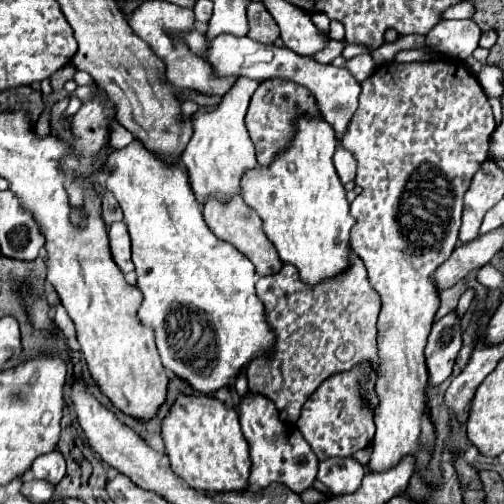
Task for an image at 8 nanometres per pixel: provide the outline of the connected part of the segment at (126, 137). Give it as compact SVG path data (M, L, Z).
M112 128L110 132L110 146L112 148L124 148L126 144L132 142L132 134L126 128Z

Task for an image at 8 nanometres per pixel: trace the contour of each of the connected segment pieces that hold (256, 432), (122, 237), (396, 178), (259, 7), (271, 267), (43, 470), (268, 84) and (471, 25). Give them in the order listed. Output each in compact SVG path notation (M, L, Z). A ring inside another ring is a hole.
M248 392L246 396L240 398L238 412L244 438L248 440L250 446L250 460L252 460L250 486L256 484L258 488L266 488L272 482L280 482L298 494L302 492L302 488L310 488L318 472L318 458L306 444L302 434L290 424L280 420L274 402L266 396Z
M114 222L110 226L110 250L114 256L114 262L118 264L118 268L126 274L130 270L134 270L132 258L130 258L130 236L128 236L128 228L124 222Z
M438 58L430 62L378 66L378 70L362 82L360 106L342 136L342 146L350 150L358 162L354 182L362 188L362 192L350 204L350 212L356 218L356 224L350 232L350 246L354 246L354 252L362 256L370 284L382 300L382 310L378 316L378 404L374 410L376 436L372 442L368 470L386 472L388 468L394 468L404 456L414 456L416 470L406 488L408 498L414 502L424 502L436 490L436 486L426 482L422 476L422 472L428 470L436 442L436 428L430 420L428 404L430 376L424 358L426 340L440 302L440 292L432 280L432 274L456 248L462 198L474 172L482 160L488 158L488 140L494 128L496 122L490 102L468 66L464 62Z
M250 2L248 6L248 24L250 32L248 38L262 42L262 44L274 44L274 40L280 36L280 28L270 16L270 12L264 8L262 2Z
M234 194L234 198L230 198L228 202L222 204L222 200L210 198L204 202L202 206L204 212L204 220L208 224L208 228L222 238L224 242L230 242L234 248L238 248L244 256L248 256L248 260L256 266L256 272L260 276L266 276L270 272L278 272L278 268L282 266L282 260L274 248L274 244L270 244L270 240L266 238L266 234L262 232L262 222L258 220L258 214L244 204L240 194Z
M54 450L54 452L38 456L30 470L32 470L34 478L42 478L42 480L48 480L52 484L58 484L58 480L62 480L62 476L64 476L66 460L64 460L60 450Z
M264 80L258 84L246 114L246 128L256 146L258 164L270 164L270 160L274 158L274 152L282 150L288 144L294 132L294 116L298 112L320 114L318 104L308 88L298 86L296 82L290 82L290 80Z
M442 20L426 34L426 46L448 58L466 60L478 48L480 36L474 20Z

